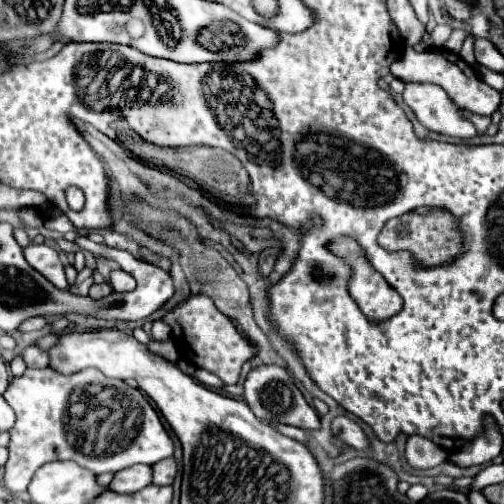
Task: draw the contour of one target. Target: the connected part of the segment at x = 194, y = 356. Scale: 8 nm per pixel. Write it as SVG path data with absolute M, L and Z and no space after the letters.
M191 295L187 301L179 303L163 319L169 319L169 325L173 331L173 341L175 341L177 351L181 353L181 357L185 361L193 363L195 367L215 373L227 385L237 383L243 363L251 361L259 353L257 345L251 343L247 337L243 337L237 331L235 323L227 315L223 315L215 307L215 303L205 295Z

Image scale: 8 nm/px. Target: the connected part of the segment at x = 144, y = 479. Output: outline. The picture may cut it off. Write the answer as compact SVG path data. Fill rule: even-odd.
M137 465L115 473L109 487L111 491L117 491L117 493L137 493L149 487L151 483L153 483L153 469L145 465Z

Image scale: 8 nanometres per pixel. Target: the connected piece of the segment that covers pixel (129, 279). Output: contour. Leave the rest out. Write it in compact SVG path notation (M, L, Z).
M113 271L111 273L111 287L113 291L121 291L121 293L127 293L127 291L133 291L136 287L135 279L125 271Z

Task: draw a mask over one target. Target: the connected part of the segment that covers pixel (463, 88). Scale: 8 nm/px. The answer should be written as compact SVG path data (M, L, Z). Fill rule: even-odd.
M407 47L403 57L391 65L391 75L395 79L401 79L403 83L411 83L411 81L435 83L447 91L449 99L459 109L471 111L475 115L491 117L499 107L499 93L495 89L489 89L489 85L483 83L465 61L461 61L457 55L443 49L427 49L423 53L417 53L413 47ZM453 57L455 57L455 63L453 63Z

